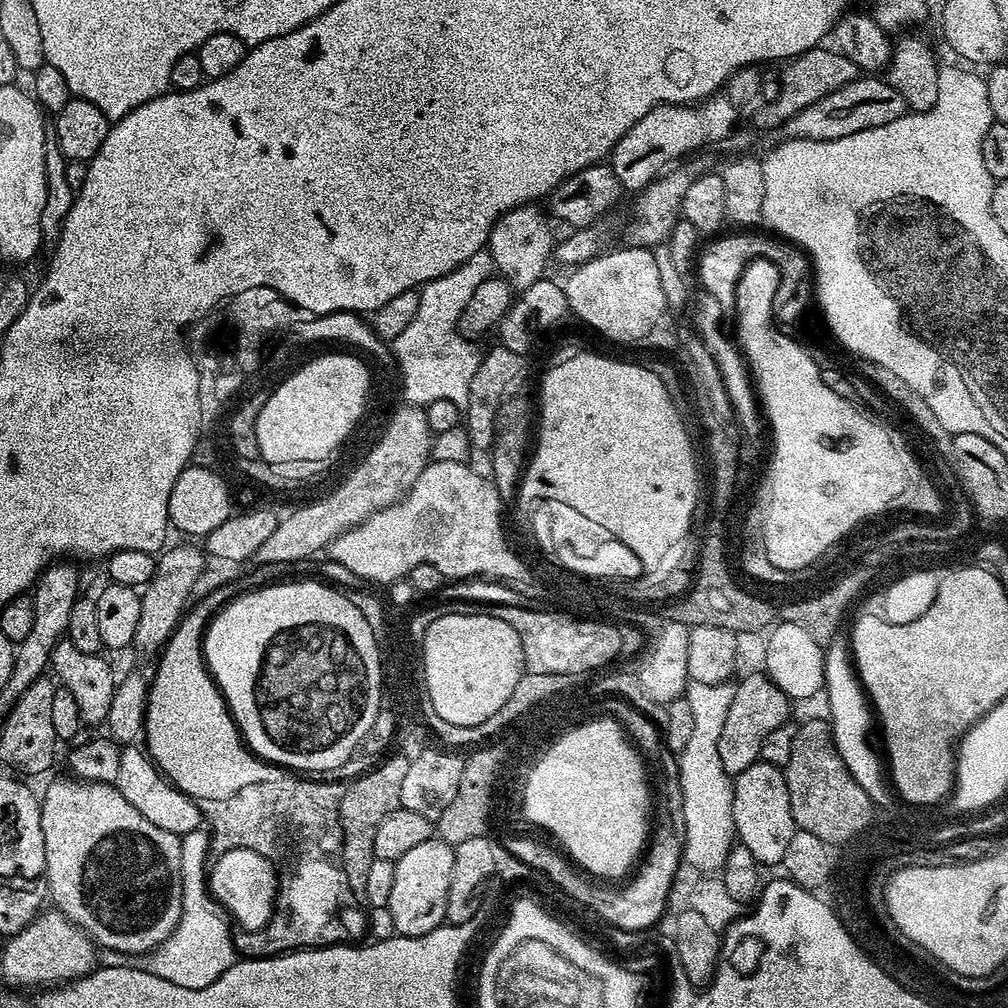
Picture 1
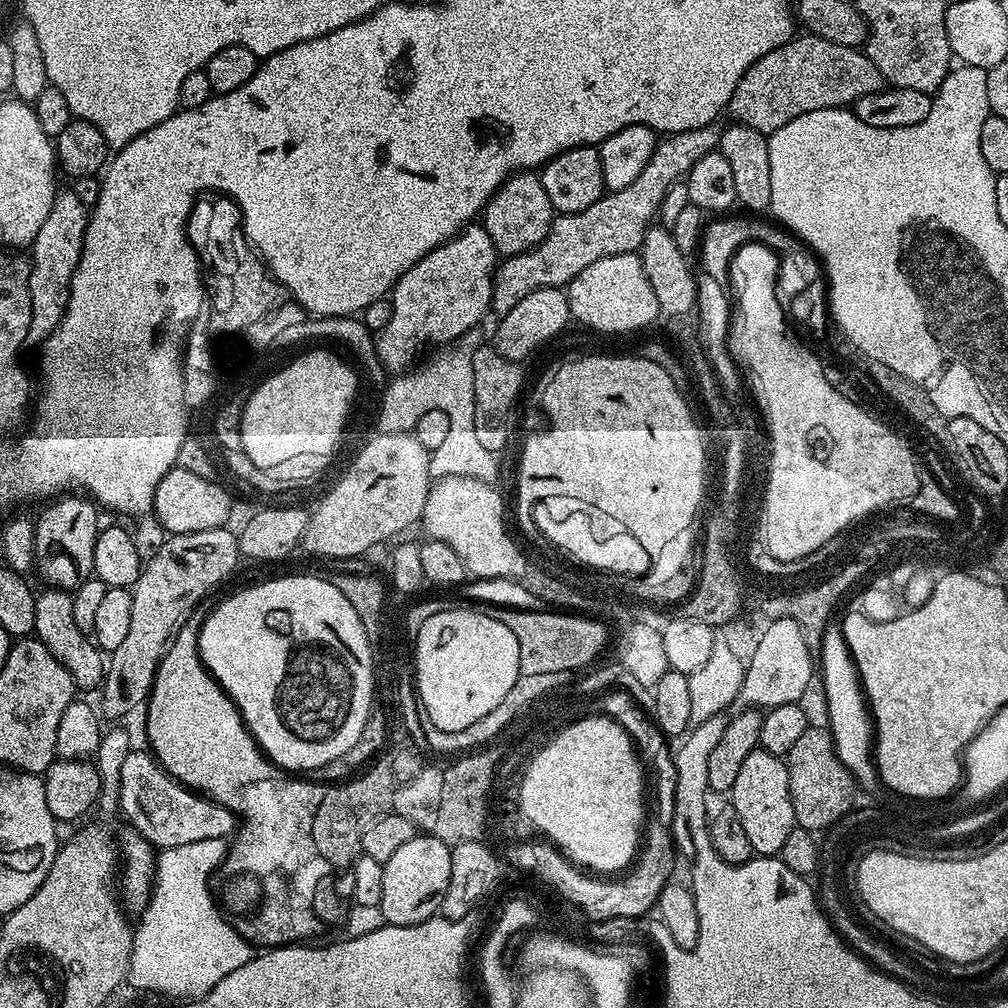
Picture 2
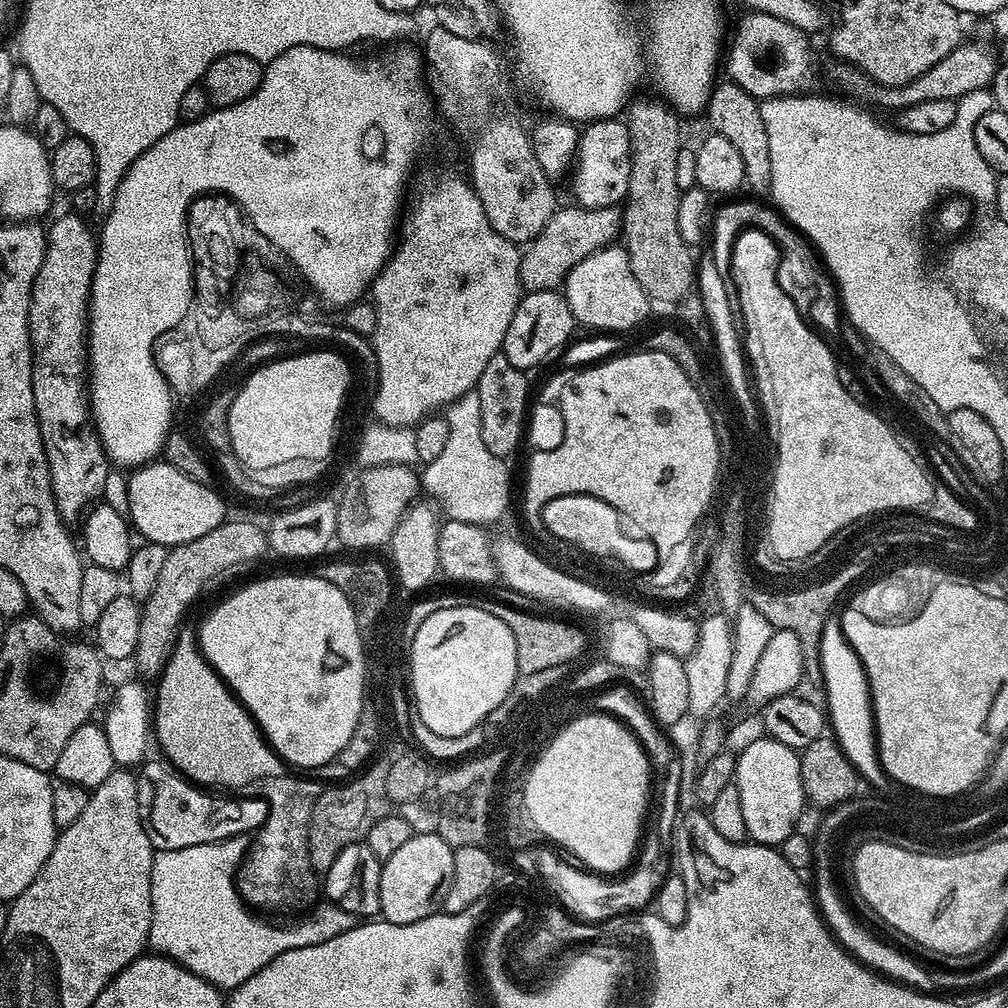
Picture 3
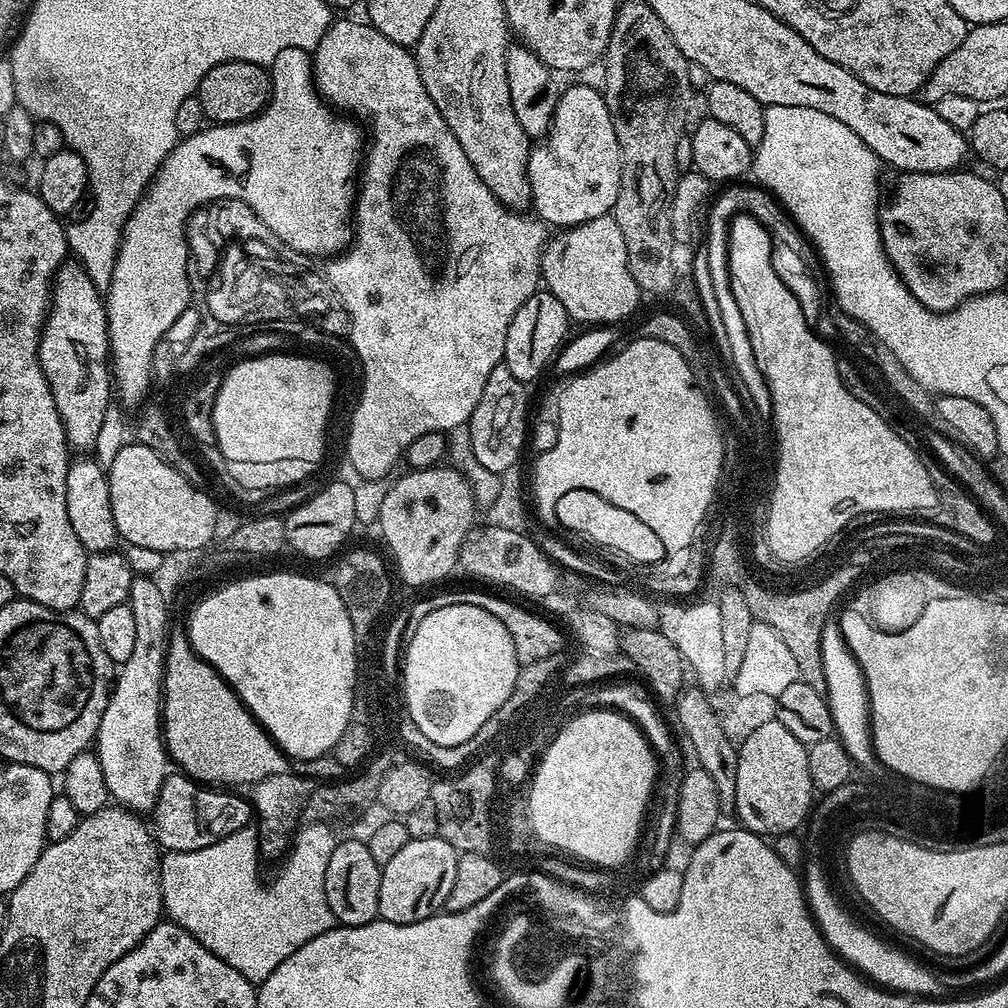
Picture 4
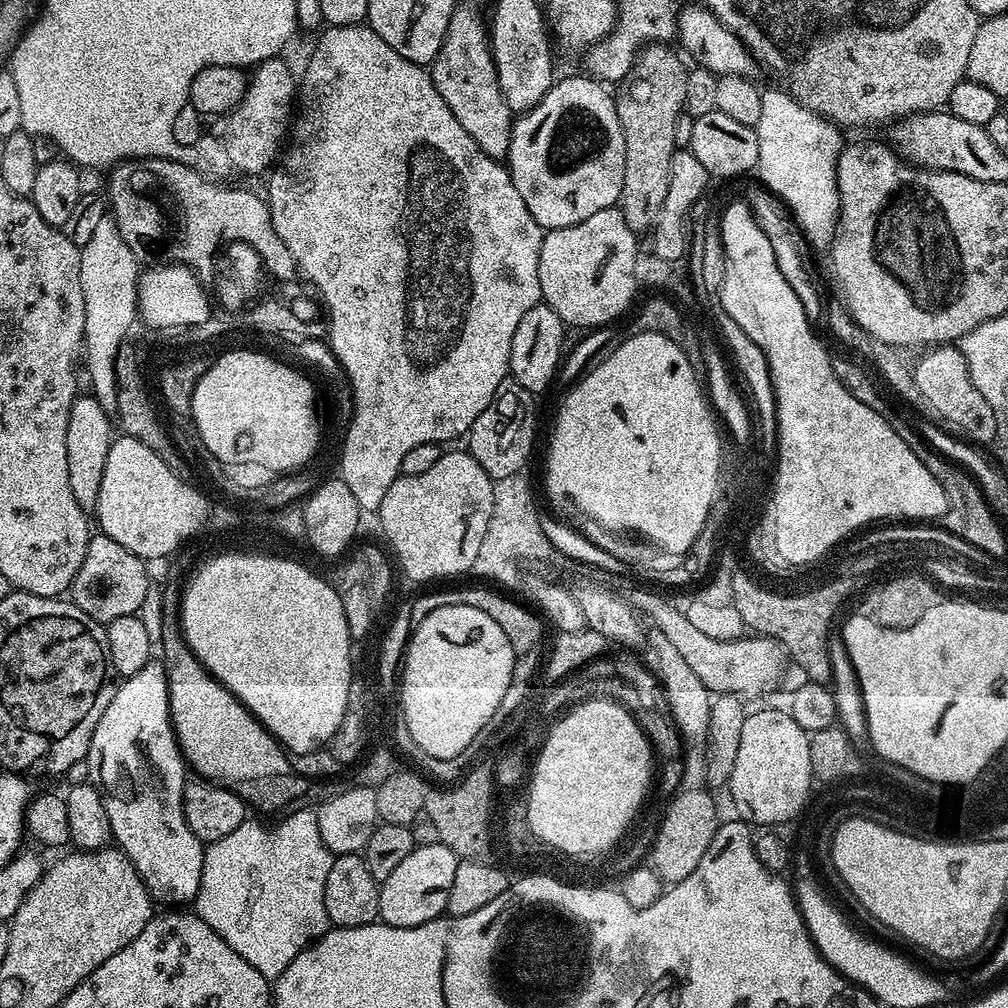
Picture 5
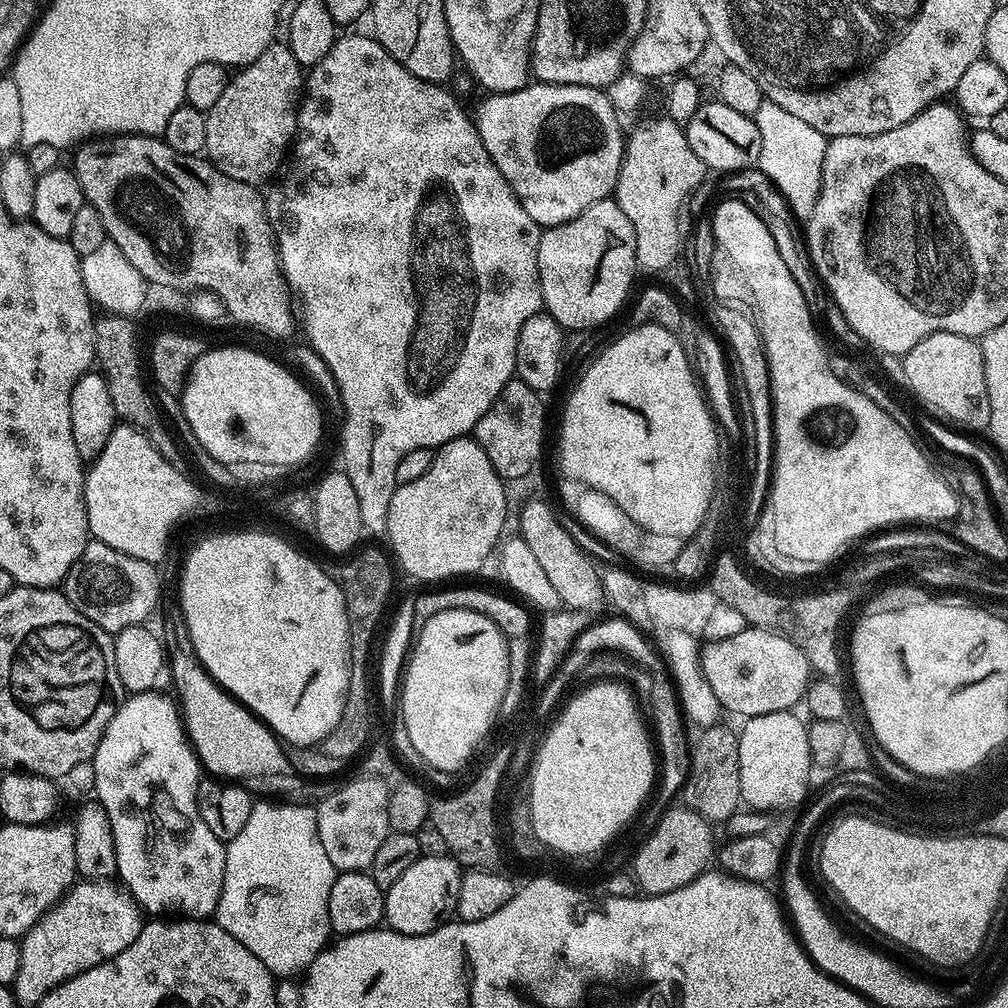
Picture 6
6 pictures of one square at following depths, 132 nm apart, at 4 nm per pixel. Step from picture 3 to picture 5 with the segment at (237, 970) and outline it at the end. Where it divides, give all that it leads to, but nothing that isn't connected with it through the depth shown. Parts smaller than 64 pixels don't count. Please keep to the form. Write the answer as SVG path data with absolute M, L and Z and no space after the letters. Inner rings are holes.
M305 806L301 807L300 810L301 812L289 811L287 813L289 816L285 820L278 821L273 828L267 828L266 825L259 824L252 818L246 818L242 822L242 826L238 826L238 830L233 830L231 834L226 834L226 838L207 845L204 849L202 882L194 901L194 911L196 915L202 918L202 922L206 922L206 926L210 926L210 930L218 933L226 942L226 946L230 946L230 950L234 950L234 954L242 954L242 958L246 958L246 962L250 962L250 966L254 966L254 970L258 970L258 974L265 976L269 982L275 982L282 974L282 970L286 970L286 966L290 966L290 962L294 962L294 958L298 958L302 949L313 944L318 937L323 936L330 928L326 914L326 874L330 874L334 854L322 842L322 834L318 830L318 818L315 811L311 807Z

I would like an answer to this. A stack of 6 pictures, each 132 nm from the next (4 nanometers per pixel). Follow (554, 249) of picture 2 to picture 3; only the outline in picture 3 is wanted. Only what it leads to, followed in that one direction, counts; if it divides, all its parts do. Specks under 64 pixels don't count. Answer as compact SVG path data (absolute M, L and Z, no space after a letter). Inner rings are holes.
M557 207L546 226L533 240L523 245L520 254L520 287L524 292L556 290L582 260L599 248L607 248L621 235L622 212L619 207L610 208Z

